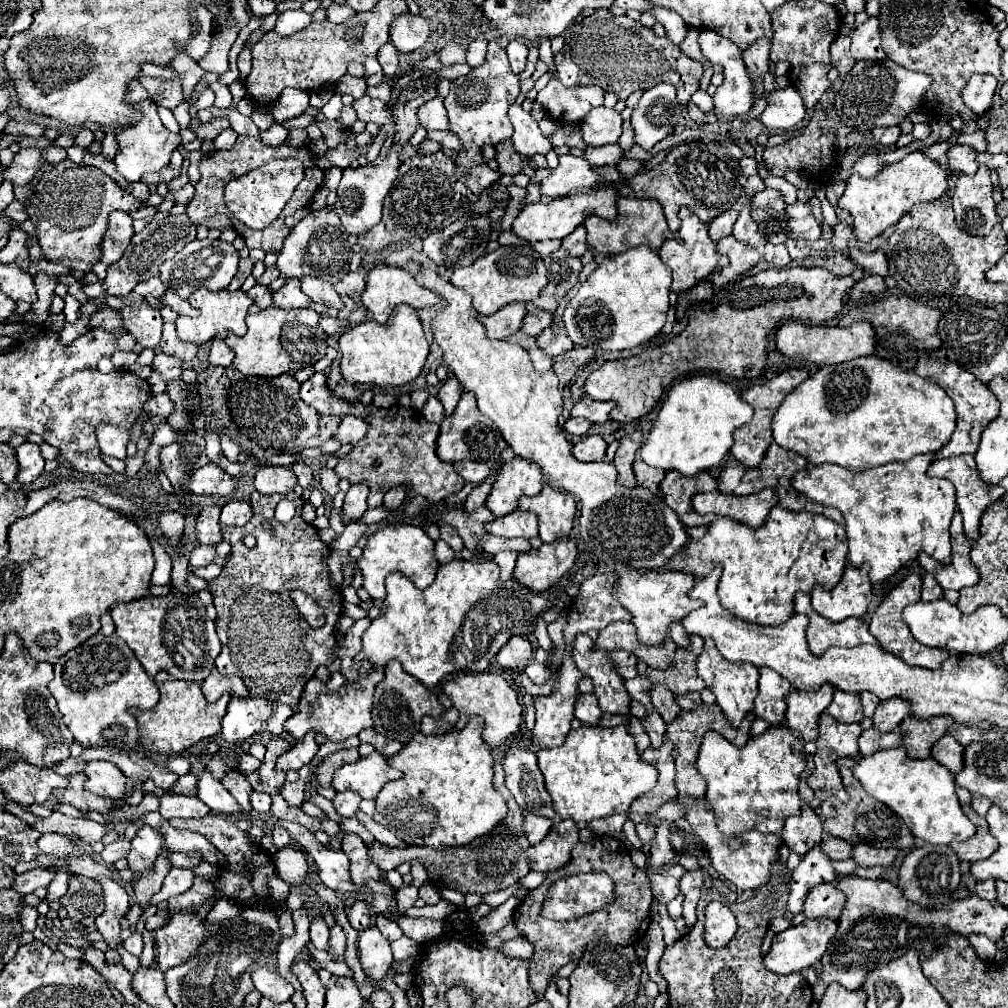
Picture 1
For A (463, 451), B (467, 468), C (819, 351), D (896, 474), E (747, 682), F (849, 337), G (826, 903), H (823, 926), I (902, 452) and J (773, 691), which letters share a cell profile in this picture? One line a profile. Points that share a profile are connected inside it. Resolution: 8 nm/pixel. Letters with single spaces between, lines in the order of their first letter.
A
B
C F
D
E
G
H
I
J

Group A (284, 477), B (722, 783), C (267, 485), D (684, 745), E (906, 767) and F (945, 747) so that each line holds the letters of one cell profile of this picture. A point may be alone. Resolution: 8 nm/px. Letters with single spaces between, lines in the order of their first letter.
A C
B
D
E
F

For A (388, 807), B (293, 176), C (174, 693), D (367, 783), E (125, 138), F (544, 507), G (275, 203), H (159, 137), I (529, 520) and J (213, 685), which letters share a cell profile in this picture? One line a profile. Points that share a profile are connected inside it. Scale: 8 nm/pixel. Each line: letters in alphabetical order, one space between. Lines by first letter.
A
B G
C
D
E H
F
I
J

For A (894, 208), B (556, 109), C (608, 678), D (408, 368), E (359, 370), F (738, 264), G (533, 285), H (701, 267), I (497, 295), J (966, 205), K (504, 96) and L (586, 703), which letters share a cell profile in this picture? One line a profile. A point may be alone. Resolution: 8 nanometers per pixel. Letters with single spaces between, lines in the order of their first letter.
A
B
C
D E
F
G I
H
J
K
L

